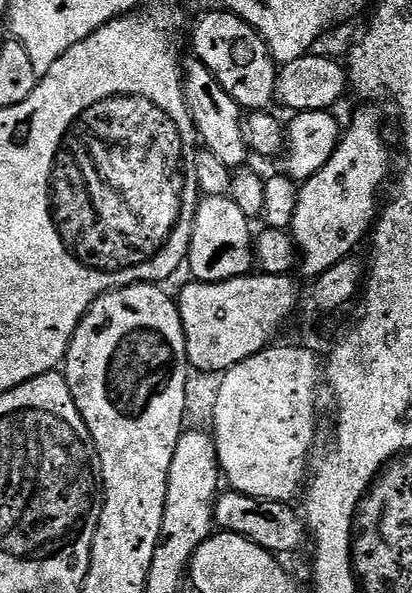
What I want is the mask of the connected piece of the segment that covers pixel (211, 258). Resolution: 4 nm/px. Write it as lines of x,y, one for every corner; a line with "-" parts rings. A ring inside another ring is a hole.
228,195
201,198
186,260
187,270
192,270
191,278
197,283
221,283
249,274
254,267
254,235
253,232
248,232
248,227
250,220
246,213
242,213
242,209
238,209
236,202

